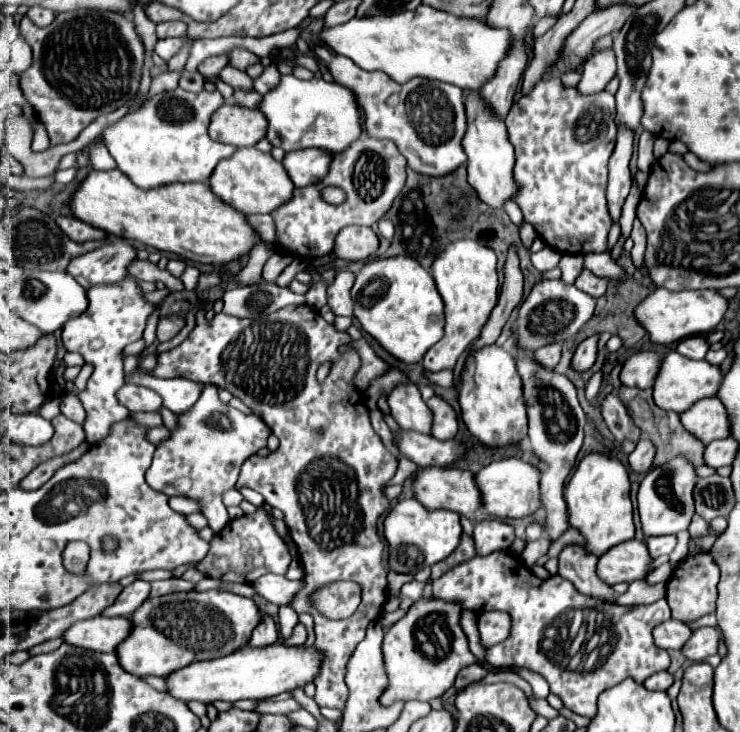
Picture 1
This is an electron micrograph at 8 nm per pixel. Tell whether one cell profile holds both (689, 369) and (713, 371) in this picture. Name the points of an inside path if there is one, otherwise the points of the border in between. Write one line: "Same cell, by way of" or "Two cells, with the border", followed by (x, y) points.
Same cell, by way of (701, 373)

